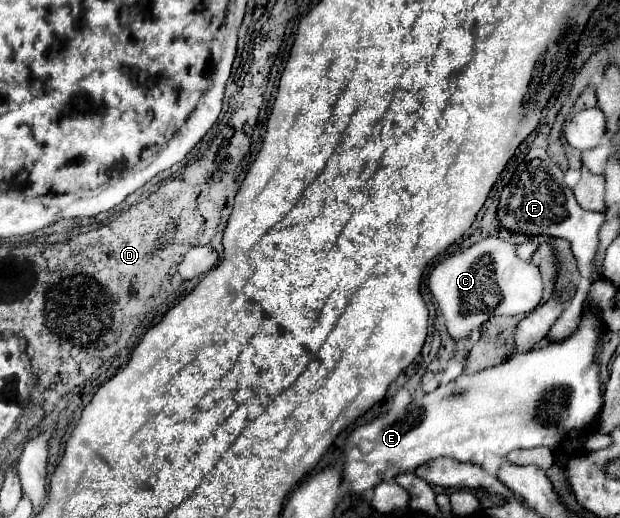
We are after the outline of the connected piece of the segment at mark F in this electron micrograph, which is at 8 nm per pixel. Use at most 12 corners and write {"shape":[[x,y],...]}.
{"shape":[[532,148],[500,194],[498,220],[566,238],[596,282],[602,212],[578,206],[564,172]]}

